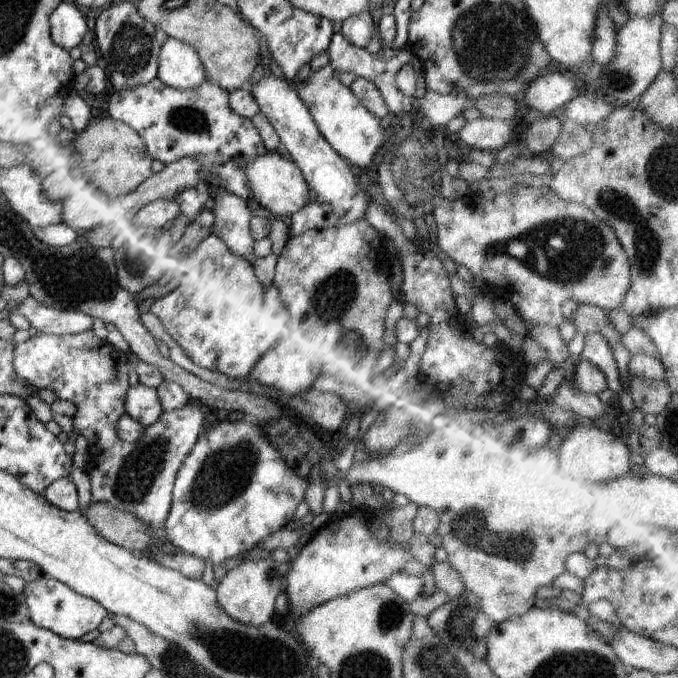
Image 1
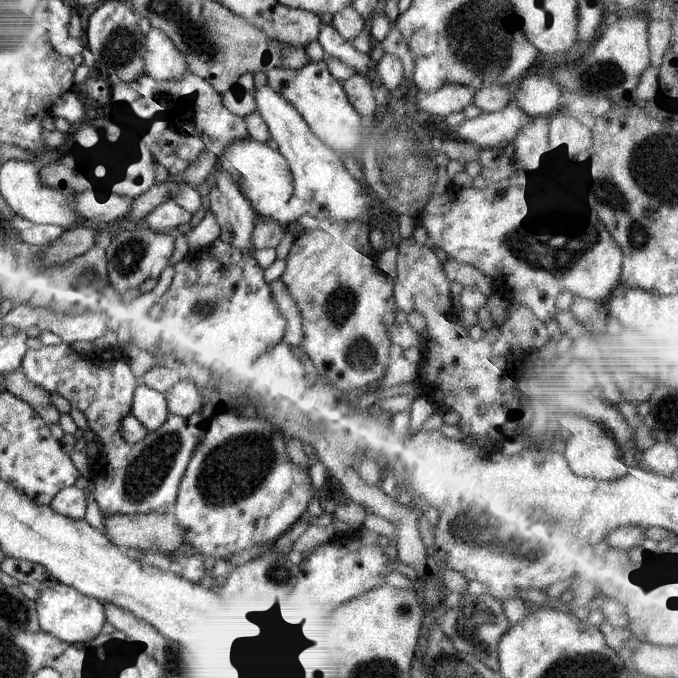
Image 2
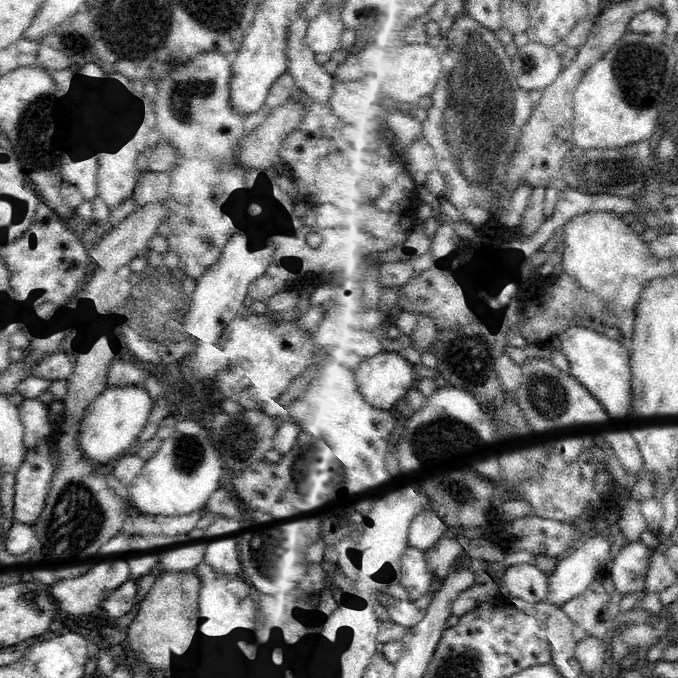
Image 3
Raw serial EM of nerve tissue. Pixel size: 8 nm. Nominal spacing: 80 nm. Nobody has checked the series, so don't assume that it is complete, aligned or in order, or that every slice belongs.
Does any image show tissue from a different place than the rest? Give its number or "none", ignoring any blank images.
none

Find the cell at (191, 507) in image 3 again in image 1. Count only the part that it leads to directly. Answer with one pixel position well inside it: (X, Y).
(277, 184)

